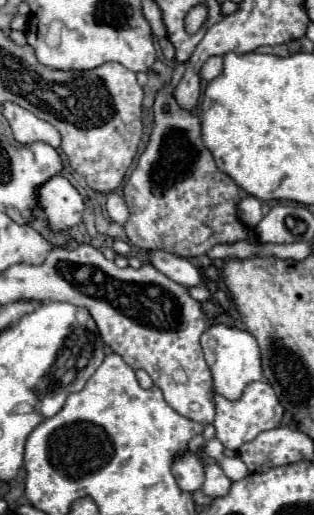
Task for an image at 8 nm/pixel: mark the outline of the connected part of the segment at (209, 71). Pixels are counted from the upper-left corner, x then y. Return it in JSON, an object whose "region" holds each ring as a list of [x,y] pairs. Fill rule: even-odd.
{"region":[[[209,57],[205,61],[205,65],[201,67],[201,77],[205,81],[211,81],[211,79],[215,79],[221,73],[221,69],[223,69],[223,59],[221,57]]]}

